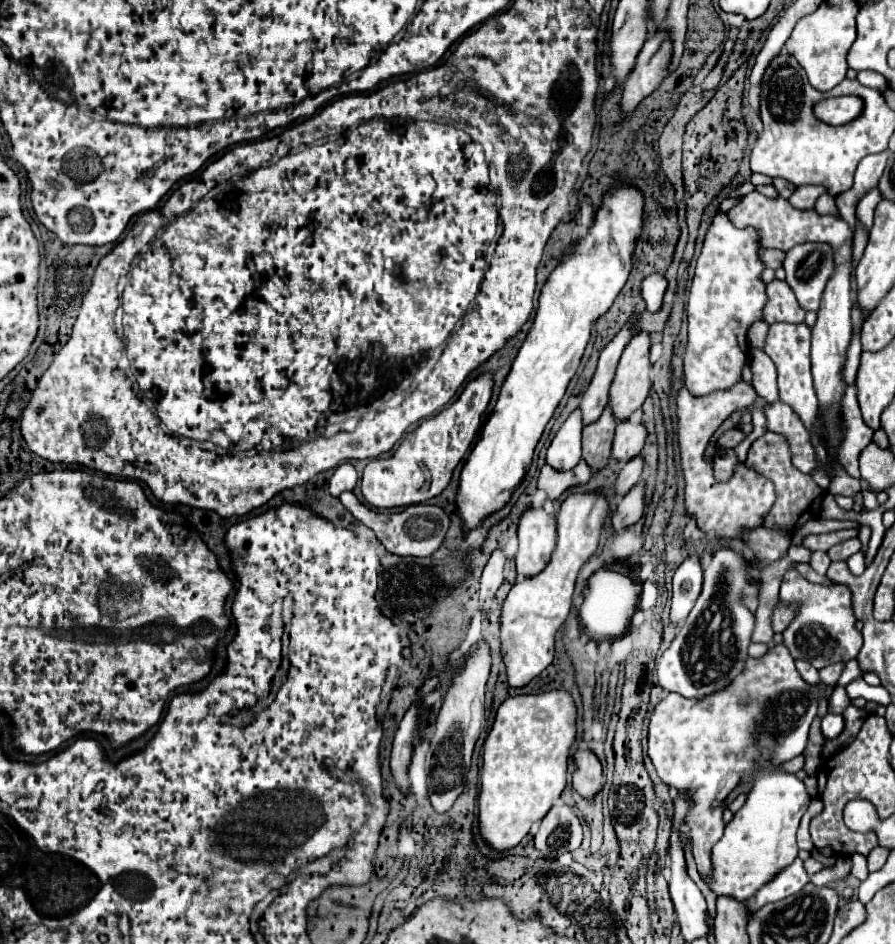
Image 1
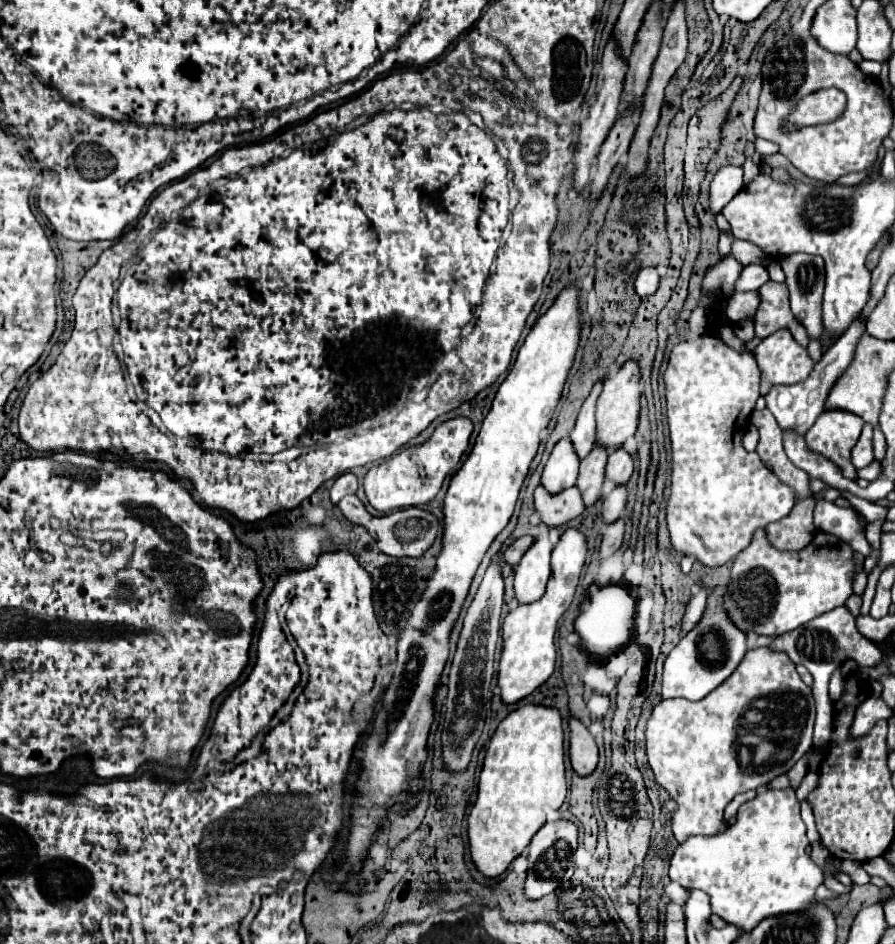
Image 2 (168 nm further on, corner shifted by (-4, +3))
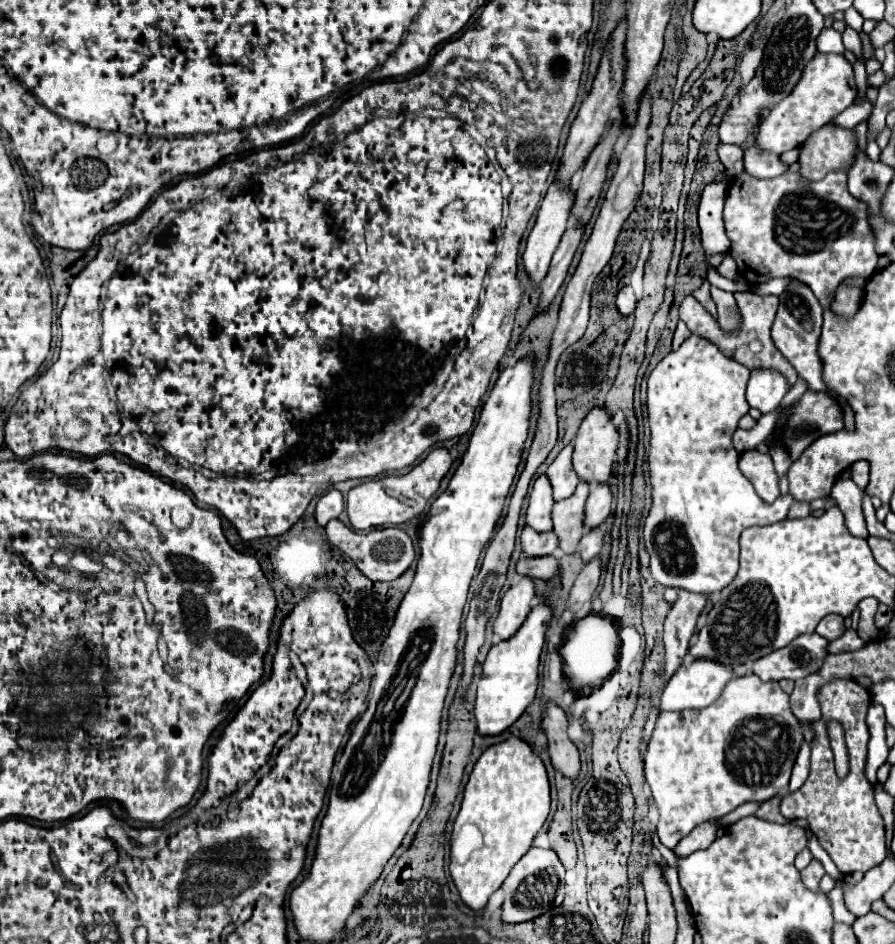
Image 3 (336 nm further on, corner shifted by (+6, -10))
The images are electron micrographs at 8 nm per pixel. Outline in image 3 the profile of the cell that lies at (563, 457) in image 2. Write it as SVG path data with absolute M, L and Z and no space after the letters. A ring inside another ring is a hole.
M540 475L534 481L534 487L530 491L530 505L526 511L526 523L534 527L536 531L544 533L552 529L552 485L548 483L548 475Z

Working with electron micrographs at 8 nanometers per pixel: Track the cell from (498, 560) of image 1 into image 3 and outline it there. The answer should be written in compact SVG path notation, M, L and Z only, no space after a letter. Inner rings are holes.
M522 555L516 563L516 573L520 575L528 575L528 577L542 577L542 579L550 579L558 569L558 561L552 555L544 555L544 557L528 557Z

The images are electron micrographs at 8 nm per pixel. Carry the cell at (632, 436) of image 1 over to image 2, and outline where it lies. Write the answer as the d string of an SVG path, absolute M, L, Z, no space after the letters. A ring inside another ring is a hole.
M624 448L612 450L608 456L608 464L606 464L606 478L614 486L624 486L624 484L628 484L632 472L634 472L632 456Z

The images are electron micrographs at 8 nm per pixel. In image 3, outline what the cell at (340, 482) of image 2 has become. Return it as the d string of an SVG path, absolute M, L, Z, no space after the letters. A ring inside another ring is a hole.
M330 489L326 495L320 497L316 505L316 521L324 527L330 519L336 519L344 511L344 497L338 489Z

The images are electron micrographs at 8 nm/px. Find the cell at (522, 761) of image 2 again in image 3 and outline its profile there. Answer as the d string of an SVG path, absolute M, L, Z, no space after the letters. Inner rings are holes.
M510 737L482 753L464 787L462 807L450 839L450 875L468 907L476 911L486 907L488 897L530 849L532 839L548 819L550 801L546 767L524 739Z

